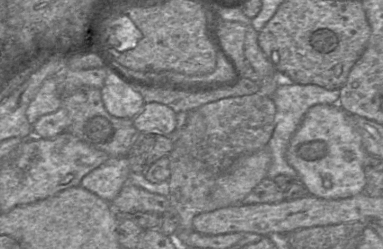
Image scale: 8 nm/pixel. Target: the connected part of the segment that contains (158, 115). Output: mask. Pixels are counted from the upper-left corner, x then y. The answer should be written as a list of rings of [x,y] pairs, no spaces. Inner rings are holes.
[[[145,103],[133,124],[139,133],[162,133],[170,136],[176,129],[176,113],[170,107],[157,103]]]

